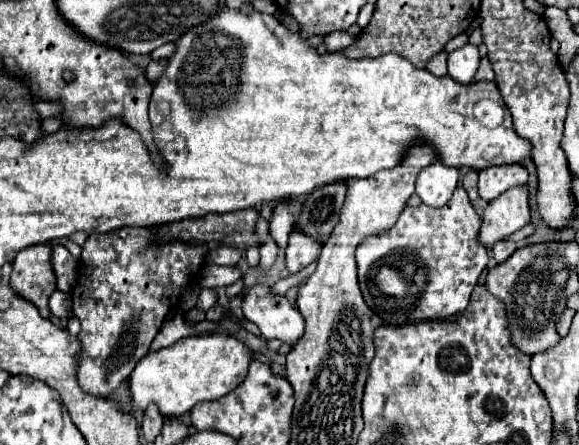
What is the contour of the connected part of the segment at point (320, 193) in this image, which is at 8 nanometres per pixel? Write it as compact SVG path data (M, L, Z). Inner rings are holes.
M345 183L323 185L311 193L311 197L303 203L303 213L295 223L305 233L313 235L321 243L333 233L335 225L339 223L339 213L347 195Z

